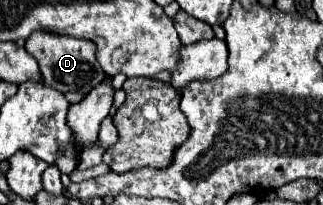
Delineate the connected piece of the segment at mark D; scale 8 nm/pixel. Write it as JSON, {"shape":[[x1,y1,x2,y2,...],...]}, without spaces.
{"shape":[[33,31,25,43,25,49,37,59,45,85,49,85,61,93,77,91,77,93,85,95,105,79,105,73,103,73,99,61,95,59,93,41,75,39,69,35,55,35,55,33,47,33,47,31]]}

